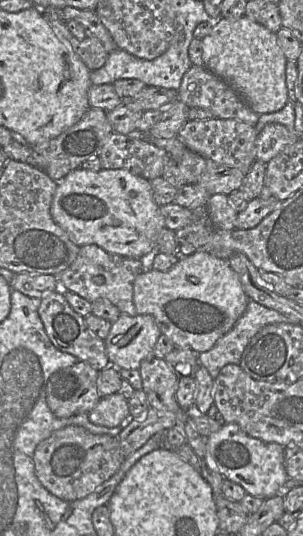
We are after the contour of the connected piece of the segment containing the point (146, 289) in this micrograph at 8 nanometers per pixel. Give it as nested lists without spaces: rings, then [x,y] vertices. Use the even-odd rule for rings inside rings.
[[[196,251],[188,256],[180,256],[178,263],[176,263],[168,271],[161,272],[152,269],[145,270],[143,273],[141,273],[134,281],[133,300],[137,313],[139,315],[152,316],[156,321],[159,329],[161,330],[161,333],[164,334],[167,338],[169,338],[175,345],[175,347],[182,348],[184,350],[191,350],[196,353],[203,353],[210,350],[215,345],[215,343],[235,325],[235,323],[246,310],[247,304],[249,302],[249,297],[244,292],[238,275],[231,268],[227,259],[215,257],[205,251]]]

